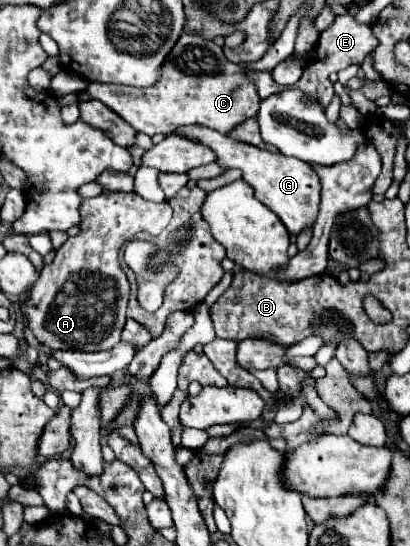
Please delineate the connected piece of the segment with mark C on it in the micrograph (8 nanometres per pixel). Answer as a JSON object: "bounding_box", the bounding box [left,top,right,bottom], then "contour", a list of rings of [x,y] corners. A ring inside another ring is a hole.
{"bounding_box":[86,32,260,136],"contour":[[[182,32],[170,56],[166,56],[160,78],[148,92],[142,92],[132,86],[114,86],[102,82],[88,82],[86,94],[100,100],[110,110],[114,110],[124,122],[128,122],[136,132],[154,136],[170,134],[178,126],[200,124],[216,132],[226,134],[228,128],[234,128],[246,118],[256,116],[260,96],[248,78],[244,76],[246,68],[232,64],[220,46],[212,40],[206,40],[198,32]]]}

